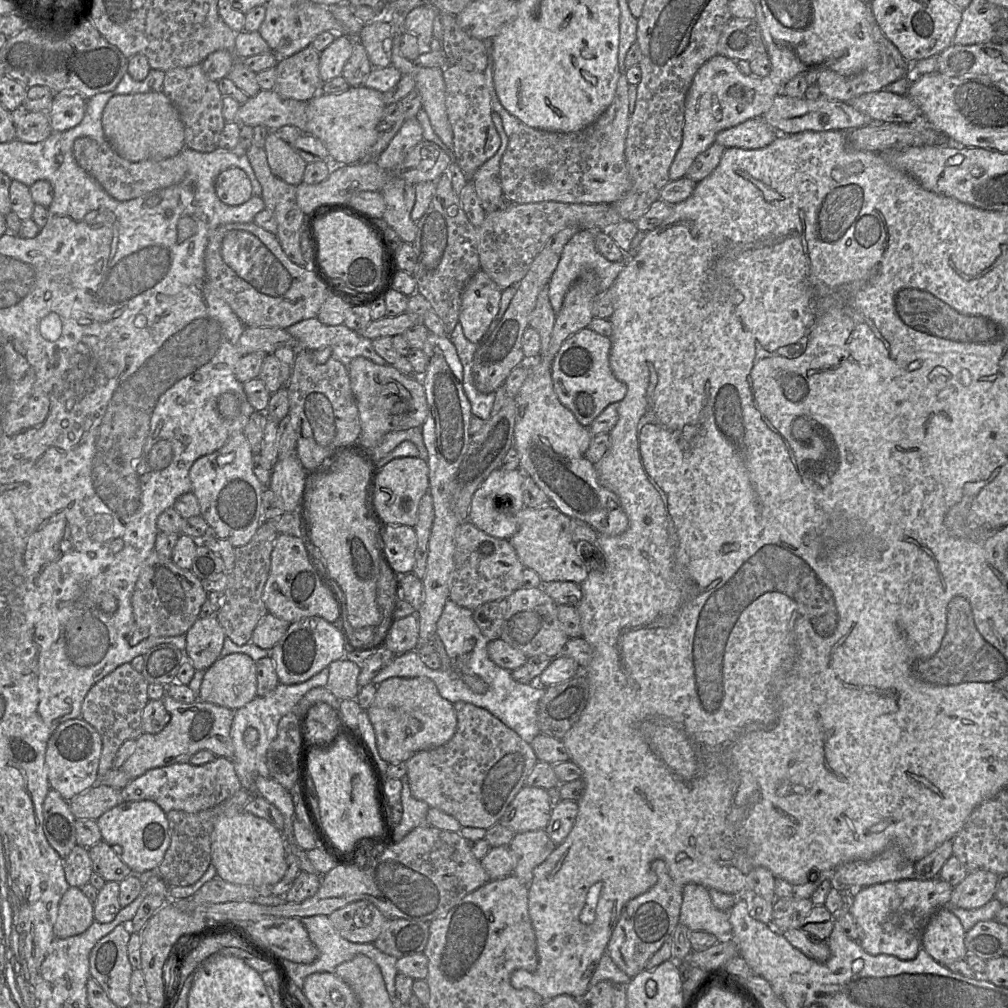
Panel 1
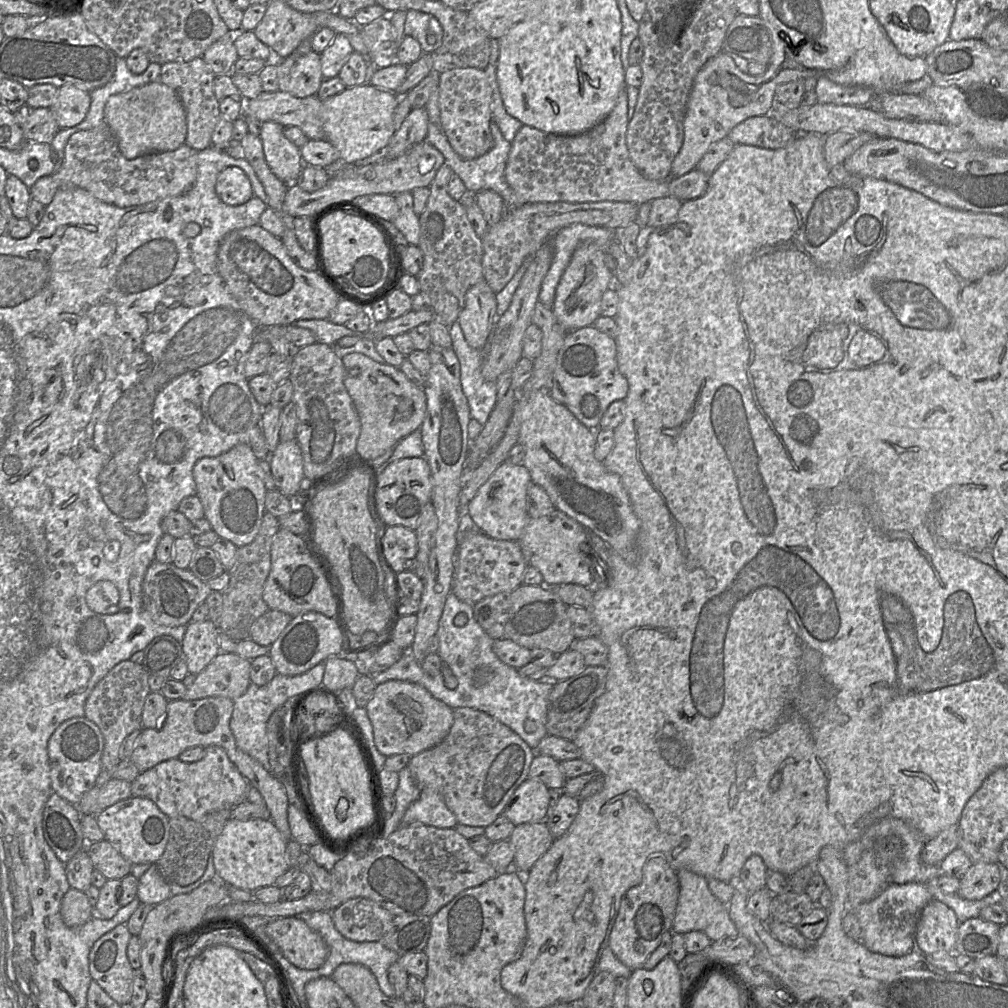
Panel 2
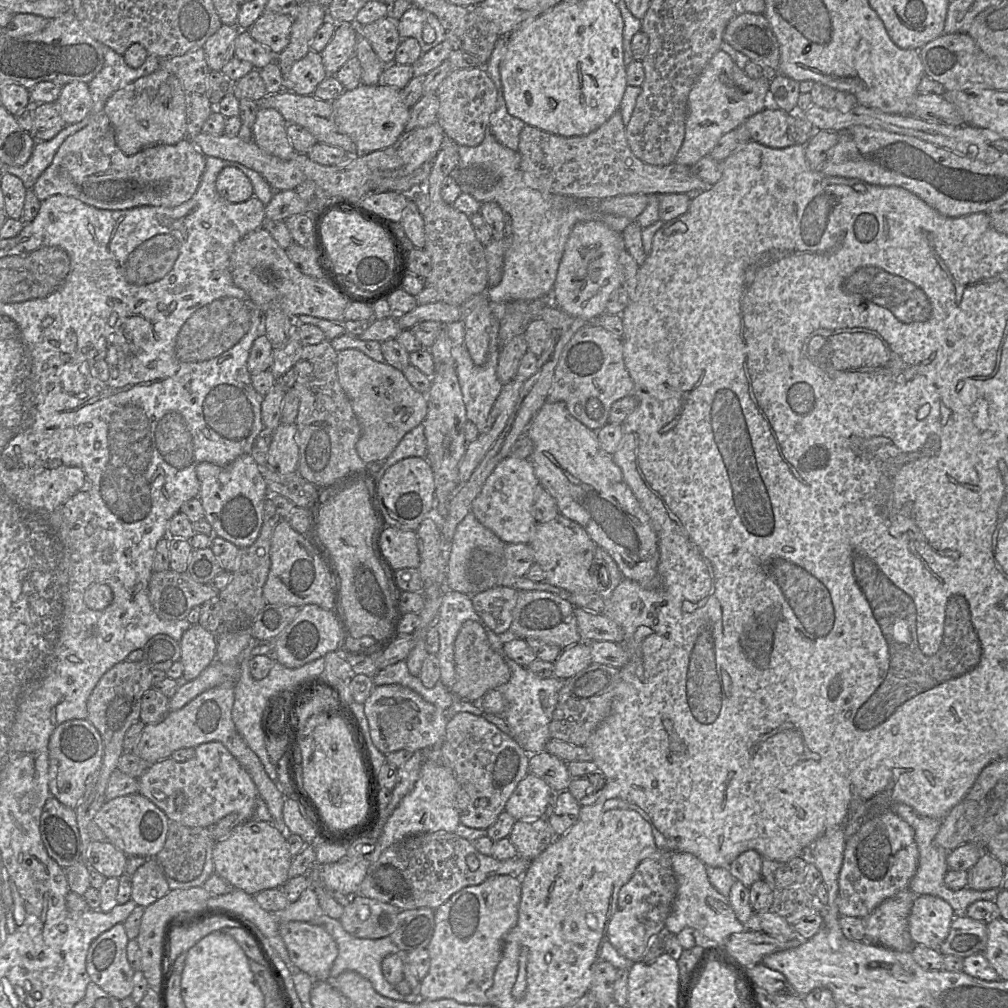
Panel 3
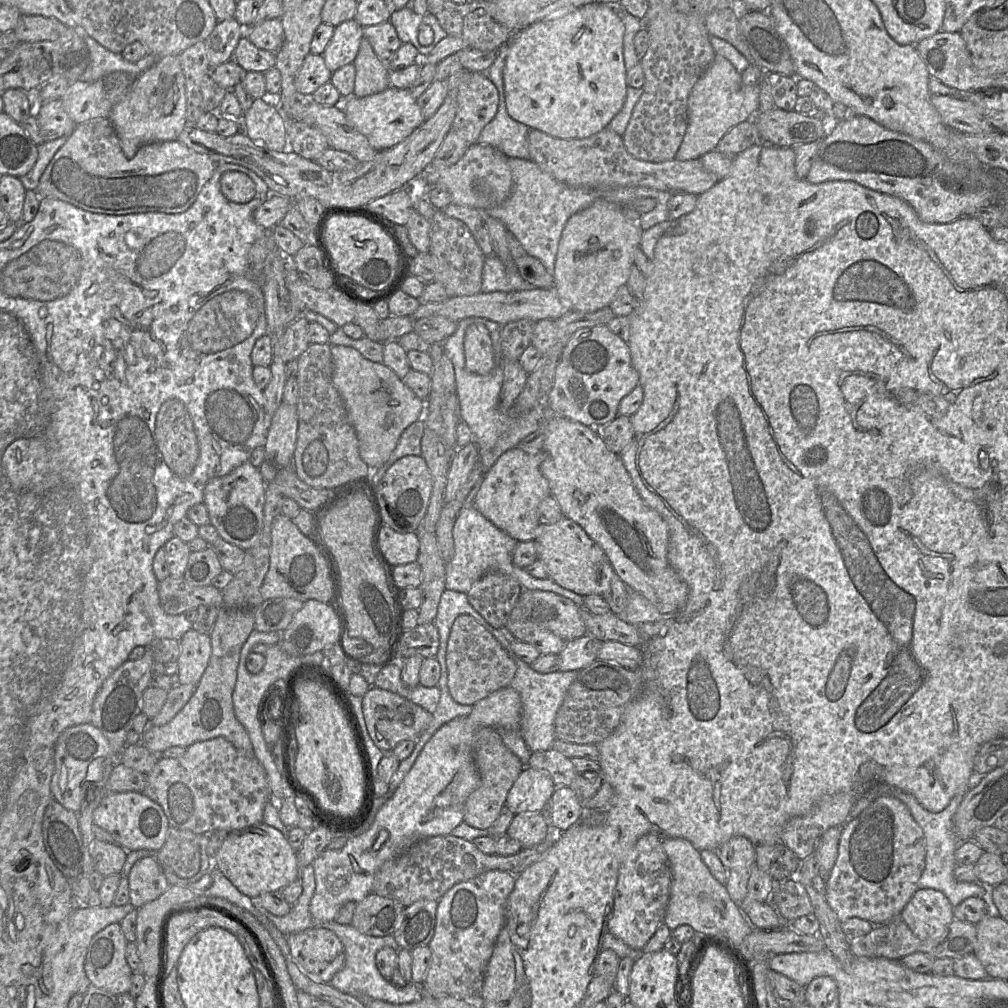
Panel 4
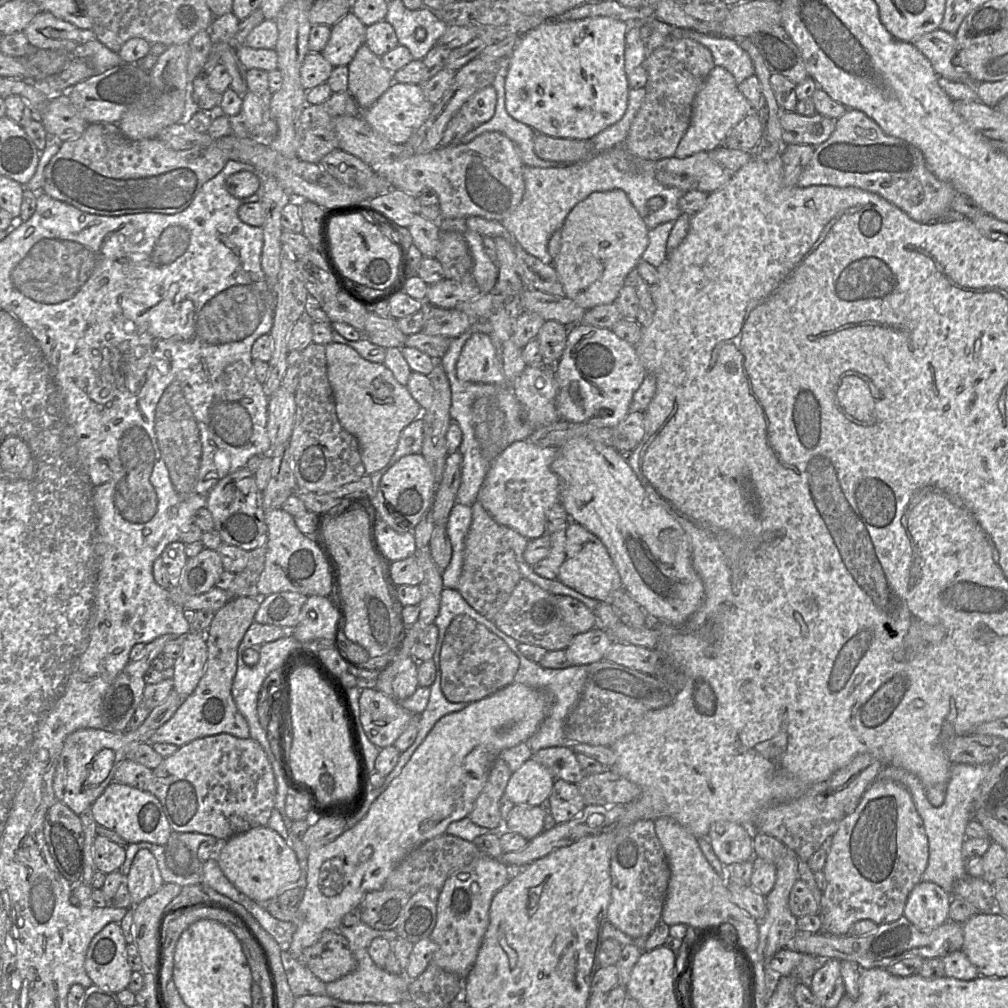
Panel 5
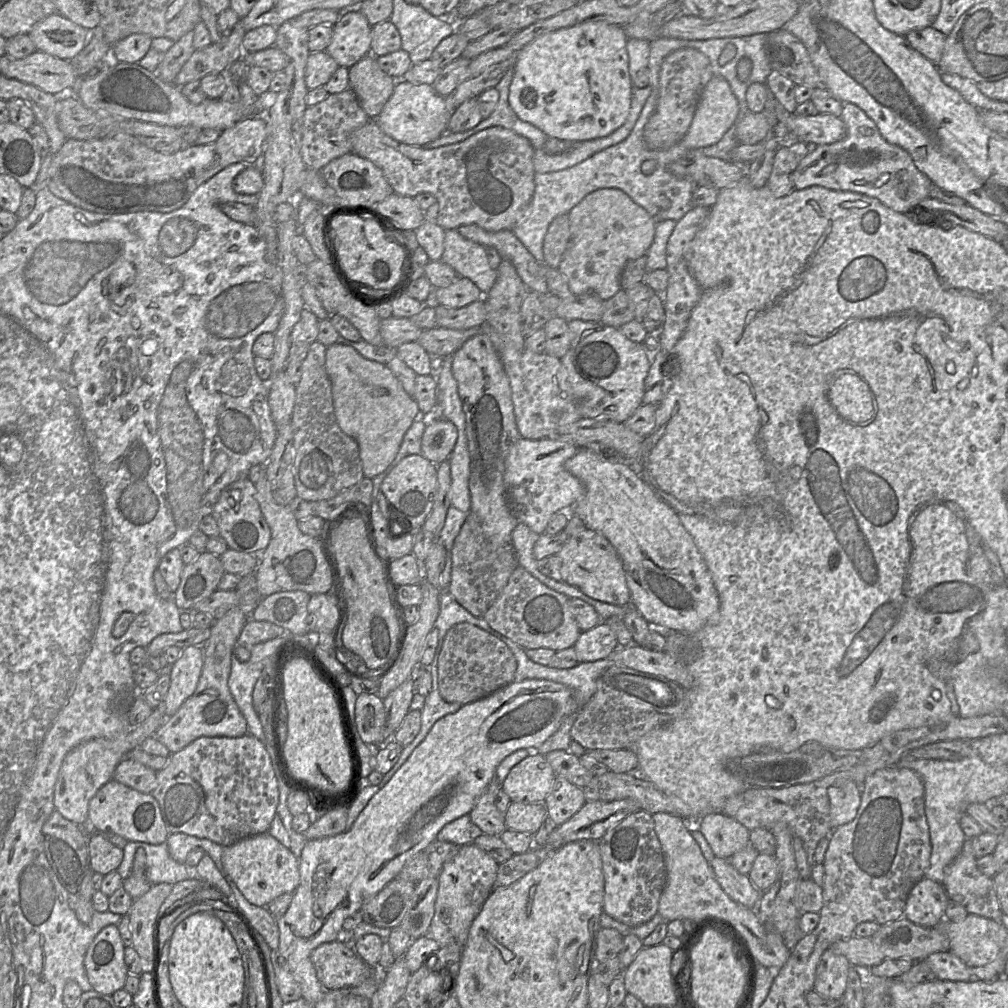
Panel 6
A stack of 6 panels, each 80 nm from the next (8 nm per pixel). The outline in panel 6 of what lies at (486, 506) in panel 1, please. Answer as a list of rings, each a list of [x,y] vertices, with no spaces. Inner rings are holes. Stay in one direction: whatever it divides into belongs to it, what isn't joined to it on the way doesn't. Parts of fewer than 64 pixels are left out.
[[[520,437],[517,440],[505,460],[503,483],[507,506],[519,523],[527,525],[533,532],[541,535],[546,532],[547,524],[554,513],[570,510],[584,496],[585,486],[583,483],[564,467],[565,462],[578,450],[579,448],[572,444],[548,438],[529,440]]]

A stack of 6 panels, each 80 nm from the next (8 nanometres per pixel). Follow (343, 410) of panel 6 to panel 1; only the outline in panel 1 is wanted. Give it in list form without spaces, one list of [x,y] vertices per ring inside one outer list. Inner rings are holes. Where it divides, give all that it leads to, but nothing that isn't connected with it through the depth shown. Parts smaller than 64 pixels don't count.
[[[362,356],[352,359],[347,370],[361,424],[357,441],[362,445],[374,449],[388,432],[408,430],[425,422],[428,404],[420,379],[409,379],[393,365],[377,365]]]

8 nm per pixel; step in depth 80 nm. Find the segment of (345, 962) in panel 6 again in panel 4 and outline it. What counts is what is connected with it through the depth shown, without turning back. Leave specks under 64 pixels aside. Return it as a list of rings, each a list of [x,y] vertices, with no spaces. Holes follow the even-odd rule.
[[[325,925],[287,935],[287,942],[292,960],[314,980],[330,983],[345,965],[343,944]]]

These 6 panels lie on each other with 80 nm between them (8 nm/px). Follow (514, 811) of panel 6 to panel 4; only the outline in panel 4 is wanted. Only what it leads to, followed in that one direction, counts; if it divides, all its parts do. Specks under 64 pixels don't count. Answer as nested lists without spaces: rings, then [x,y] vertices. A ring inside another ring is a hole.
[[[521,813],[513,817],[506,834],[518,841],[522,848],[530,848],[551,837],[552,831],[541,813]]]

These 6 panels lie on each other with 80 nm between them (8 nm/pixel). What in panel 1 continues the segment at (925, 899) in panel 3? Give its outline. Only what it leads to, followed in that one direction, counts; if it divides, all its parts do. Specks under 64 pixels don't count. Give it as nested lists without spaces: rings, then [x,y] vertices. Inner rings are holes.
[[[942,907],[927,923],[922,948],[944,966],[956,960],[965,960],[965,933],[959,919],[948,908]]]

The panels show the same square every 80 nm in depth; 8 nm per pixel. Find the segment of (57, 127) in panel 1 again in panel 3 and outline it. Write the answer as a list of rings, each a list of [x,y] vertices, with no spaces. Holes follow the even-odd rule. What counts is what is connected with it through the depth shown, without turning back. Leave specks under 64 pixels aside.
[[[72,82],[64,85],[56,103],[66,125],[82,121],[90,114],[93,106],[88,84]]]

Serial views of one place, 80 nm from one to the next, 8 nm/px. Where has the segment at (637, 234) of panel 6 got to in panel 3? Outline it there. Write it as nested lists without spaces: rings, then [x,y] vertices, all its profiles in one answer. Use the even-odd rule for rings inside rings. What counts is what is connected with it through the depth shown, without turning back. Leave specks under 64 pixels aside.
[[[584,221],[575,224],[559,264],[551,304],[588,323],[596,322],[603,314],[607,314],[606,305],[611,294],[622,286],[618,258],[624,249],[621,233],[603,222]]]

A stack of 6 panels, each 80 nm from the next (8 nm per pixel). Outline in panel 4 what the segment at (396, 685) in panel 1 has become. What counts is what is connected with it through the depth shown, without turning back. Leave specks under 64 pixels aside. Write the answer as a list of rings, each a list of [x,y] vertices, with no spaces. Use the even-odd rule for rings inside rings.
[[[371,686],[362,697],[362,709],[368,733],[374,744],[391,752],[404,740],[417,740],[432,720],[432,713],[394,692]]]

